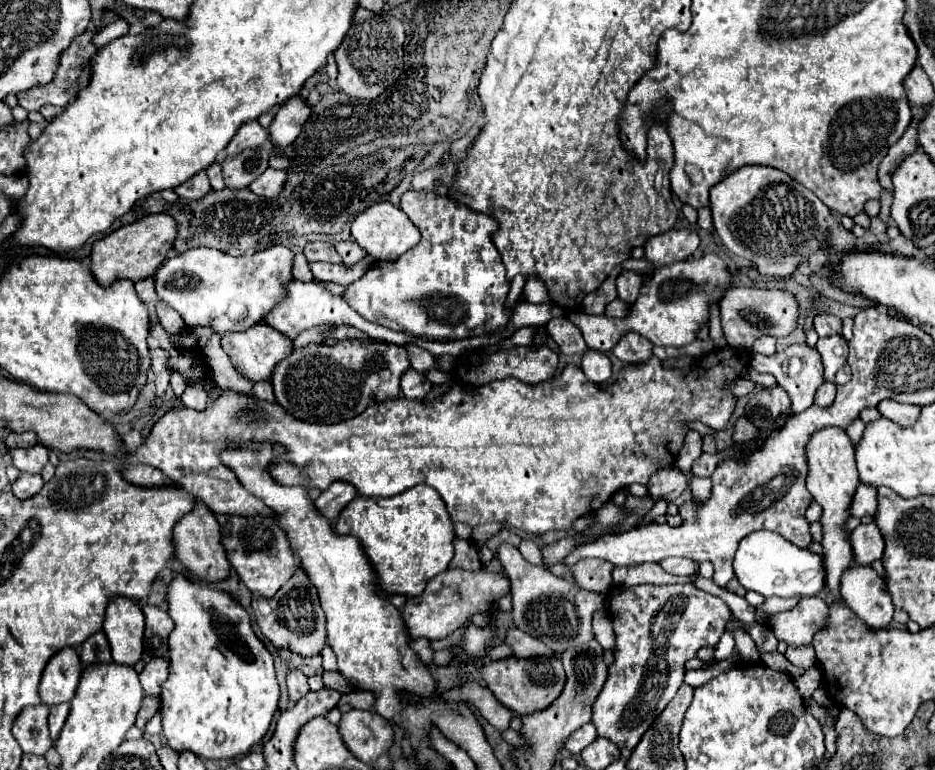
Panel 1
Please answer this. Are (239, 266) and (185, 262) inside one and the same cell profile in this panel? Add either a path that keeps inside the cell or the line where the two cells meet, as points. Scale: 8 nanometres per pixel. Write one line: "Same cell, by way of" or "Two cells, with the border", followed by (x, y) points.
Same cell, by way of (212, 275)

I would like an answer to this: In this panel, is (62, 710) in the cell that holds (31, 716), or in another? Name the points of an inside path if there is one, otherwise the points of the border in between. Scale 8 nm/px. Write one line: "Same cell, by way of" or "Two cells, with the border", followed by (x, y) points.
Two cells, with the border (49, 706), (48, 727), (50, 737), (52, 738), (53, 742)

